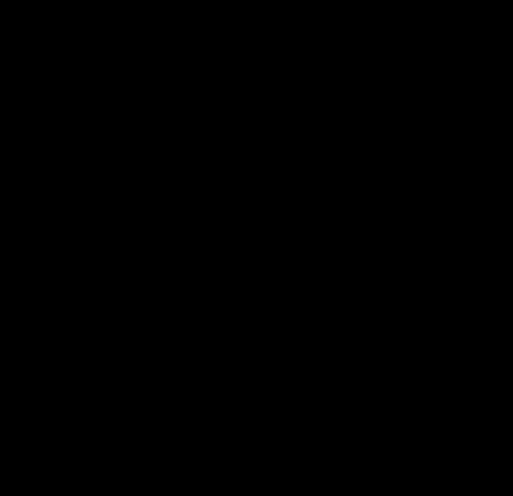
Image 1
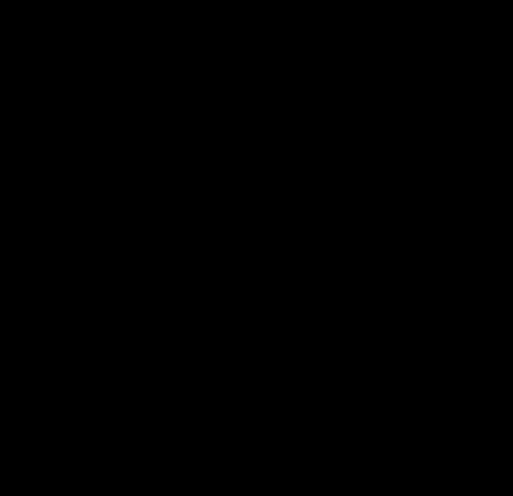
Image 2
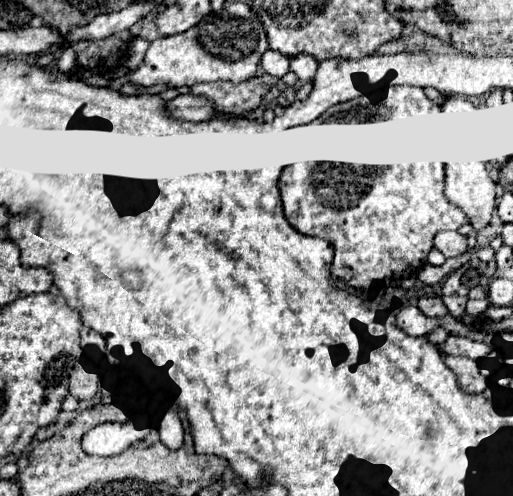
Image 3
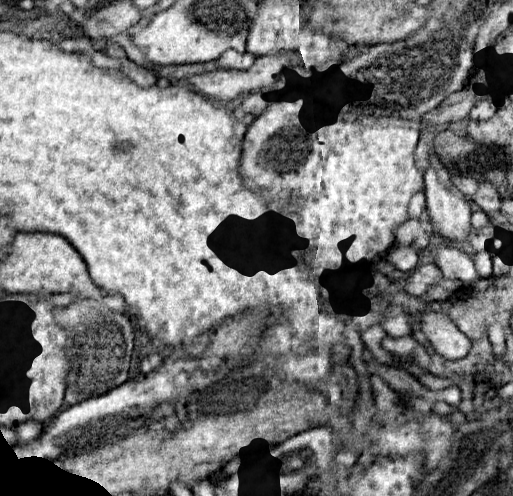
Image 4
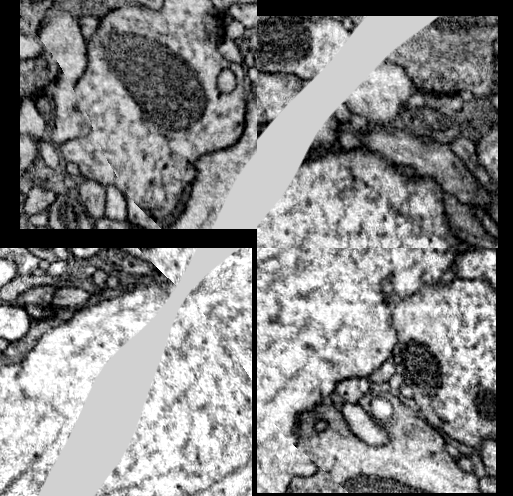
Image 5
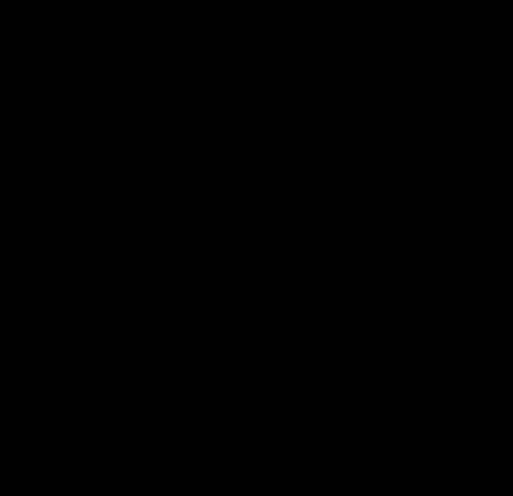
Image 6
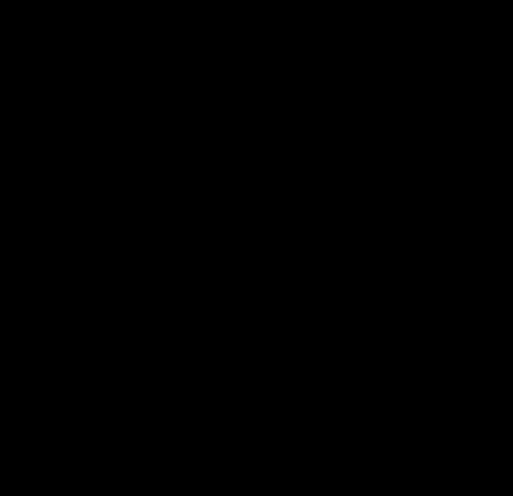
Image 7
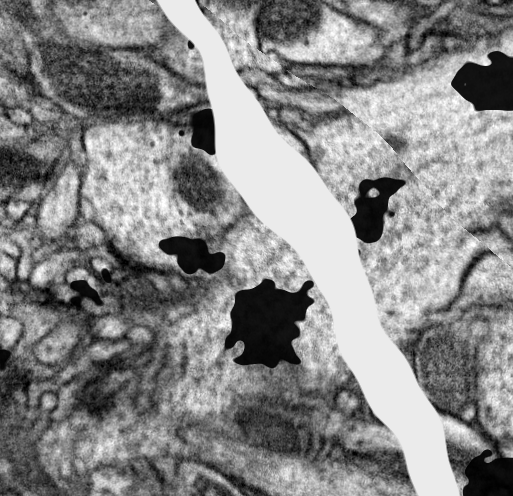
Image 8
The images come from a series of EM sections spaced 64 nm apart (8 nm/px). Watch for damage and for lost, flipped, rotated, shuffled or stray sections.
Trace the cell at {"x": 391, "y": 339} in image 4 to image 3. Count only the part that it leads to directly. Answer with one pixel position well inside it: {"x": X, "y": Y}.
{"x": 455, "y": 345}

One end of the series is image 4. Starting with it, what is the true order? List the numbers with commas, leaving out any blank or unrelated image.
4, 8, 3, 5

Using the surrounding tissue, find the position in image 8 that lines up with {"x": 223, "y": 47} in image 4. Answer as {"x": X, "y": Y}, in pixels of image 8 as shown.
{"x": 281, "y": 50}

